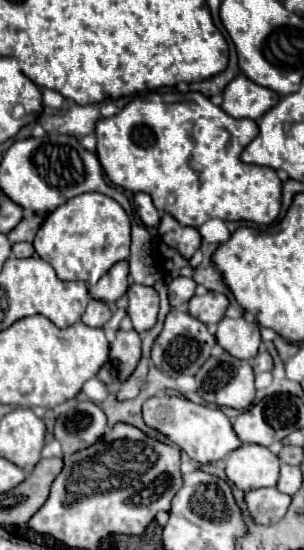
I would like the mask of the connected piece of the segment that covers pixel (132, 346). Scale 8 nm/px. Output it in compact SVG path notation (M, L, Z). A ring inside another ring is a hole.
M118 330L116 340L110 344L110 358L100 368L98 380L110 386L112 382L124 382L132 376L142 358L142 342L138 332Z

